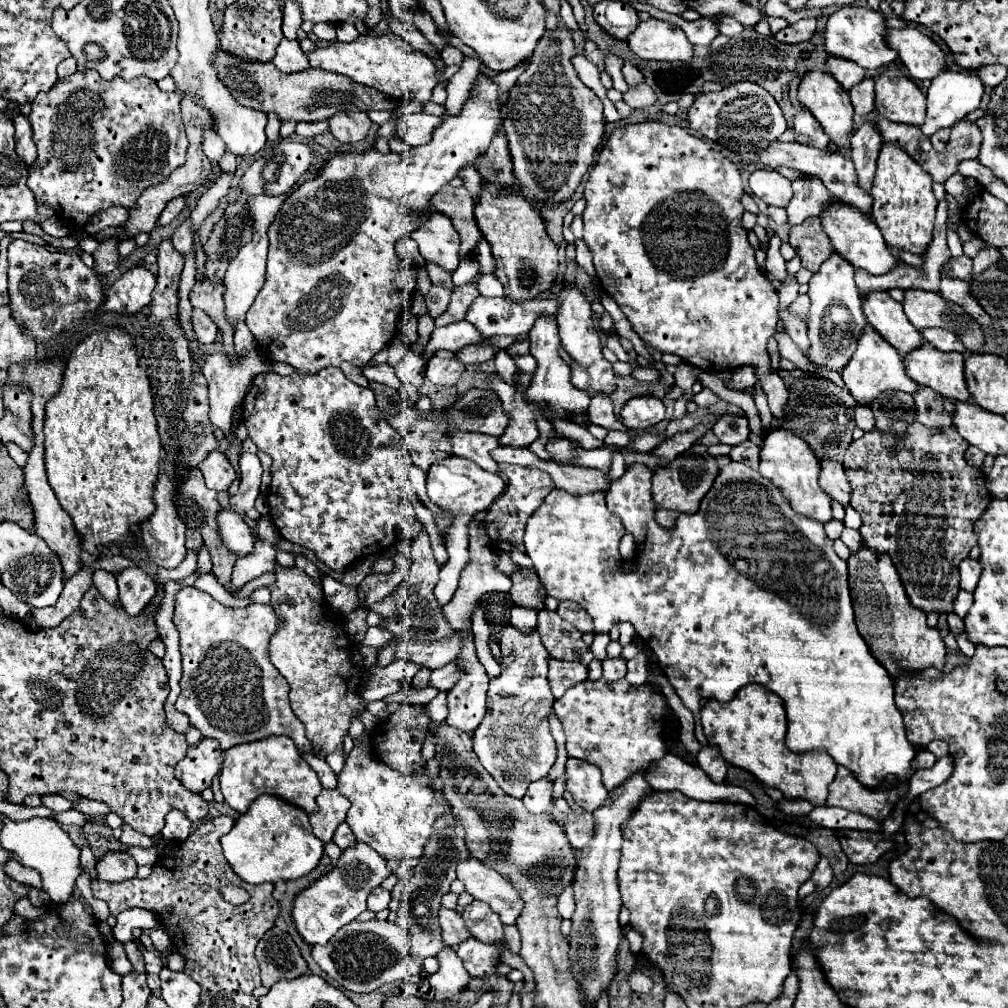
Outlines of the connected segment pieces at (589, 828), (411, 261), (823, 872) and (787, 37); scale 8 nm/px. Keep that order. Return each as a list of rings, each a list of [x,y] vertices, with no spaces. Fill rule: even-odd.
[[[569,812],[565,816],[565,834],[573,848],[585,848],[595,838],[595,822],[593,814],[573,814]]]
[[[405,237],[396,243],[395,250],[402,262],[407,262],[409,266],[424,266],[425,260],[419,252],[417,243],[410,237]]]
[[[821,856],[817,866],[815,866],[815,870],[813,870],[813,874],[811,874],[811,878],[799,888],[799,898],[805,898],[805,896],[809,896],[815,890],[827,888],[833,878],[834,874],[831,866],[829,866],[829,860],[825,856]]]
[[[799,20],[797,24],[779,30],[779,32],[775,34],[775,38],[777,38],[779,42],[787,42],[787,44],[795,44],[795,42],[797,42],[797,44],[799,44],[799,42],[809,40],[809,38],[815,34],[815,30],[817,30],[815,26],[817,26],[815,20]]]

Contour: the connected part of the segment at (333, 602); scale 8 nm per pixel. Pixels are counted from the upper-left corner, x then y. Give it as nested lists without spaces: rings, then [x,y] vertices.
[[[321,574],[323,592],[328,606],[341,614],[349,614],[359,605],[357,600],[357,588],[353,586],[345,586],[339,580],[333,580],[327,574]]]

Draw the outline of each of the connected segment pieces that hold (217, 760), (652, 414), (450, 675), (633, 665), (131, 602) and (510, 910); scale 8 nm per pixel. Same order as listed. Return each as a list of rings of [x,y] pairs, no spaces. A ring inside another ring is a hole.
[[[201,738],[199,744],[189,746],[187,756],[175,766],[175,776],[191,792],[201,792],[211,786],[211,780],[221,772],[223,750],[219,740]]]
[[[639,396],[631,398],[621,408],[621,422],[627,430],[647,430],[665,418],[665,406],[659,398]]]
[[[455,662],[431,672],[431,686],[439,692],[447,692],[447,688],[455,684],[455,680],[459,680],[459,668],[455,668]]]
[[[639,654],[633,660],[627,660],[627,674],[625,674],[627,682],[631,682],[631,686],[643,686],[643,682],[647,680],[647,668],[645,668],[645,654]]]
[[[129,566],[117,576],[119,584],[119,602],[129,616],[137,616],[145,604],[155,596],[157,584],[151,574],[139,566]]]
[[[469,854],[469,858],[457,864],[457,878],[465,884],[465,890],[481,902],[487,902],[493,912],[499,914],[503,924],[515,924],[523,902],[511,884],[485,862]]]

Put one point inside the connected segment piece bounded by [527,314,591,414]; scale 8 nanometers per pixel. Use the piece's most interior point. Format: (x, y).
(551, 386)

